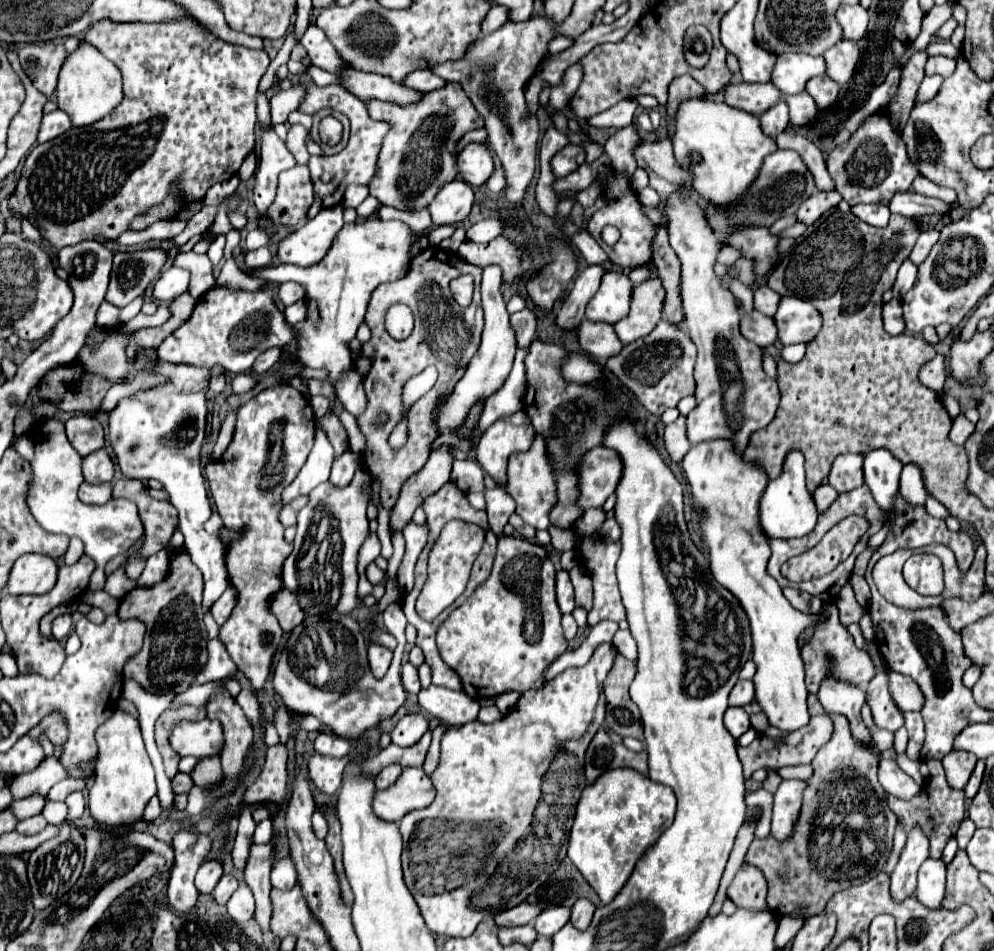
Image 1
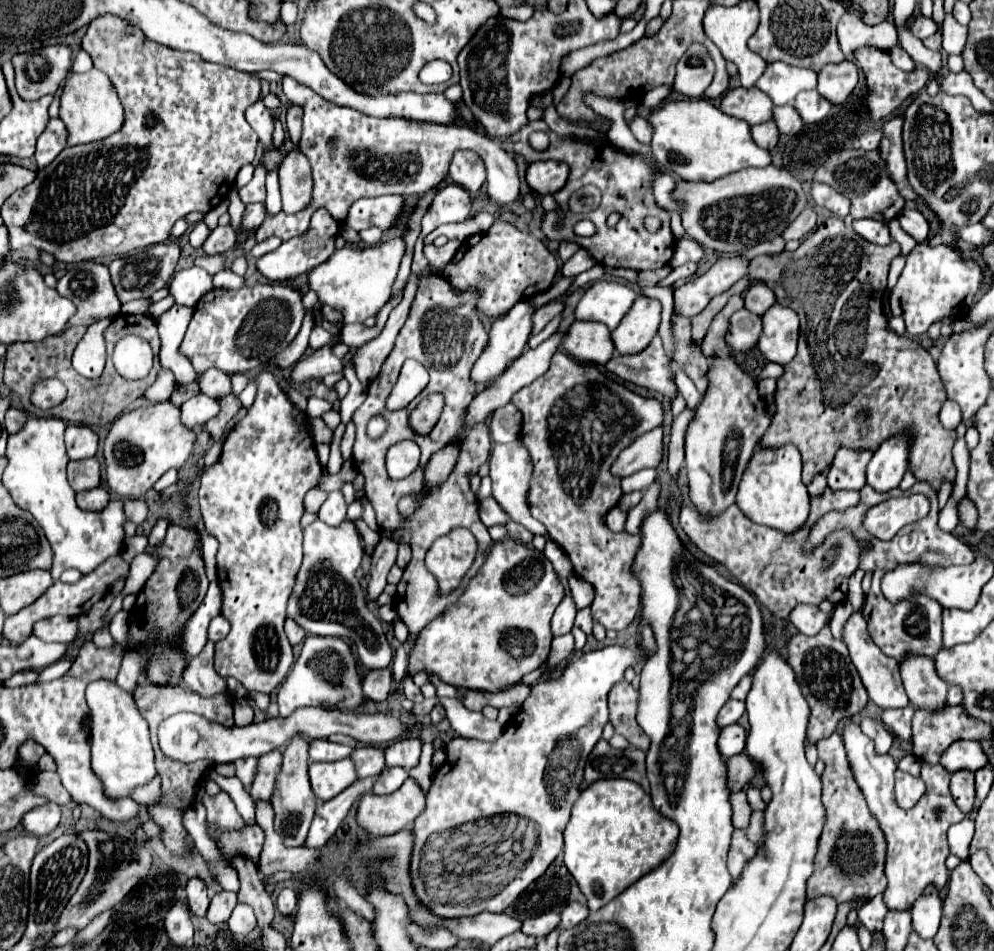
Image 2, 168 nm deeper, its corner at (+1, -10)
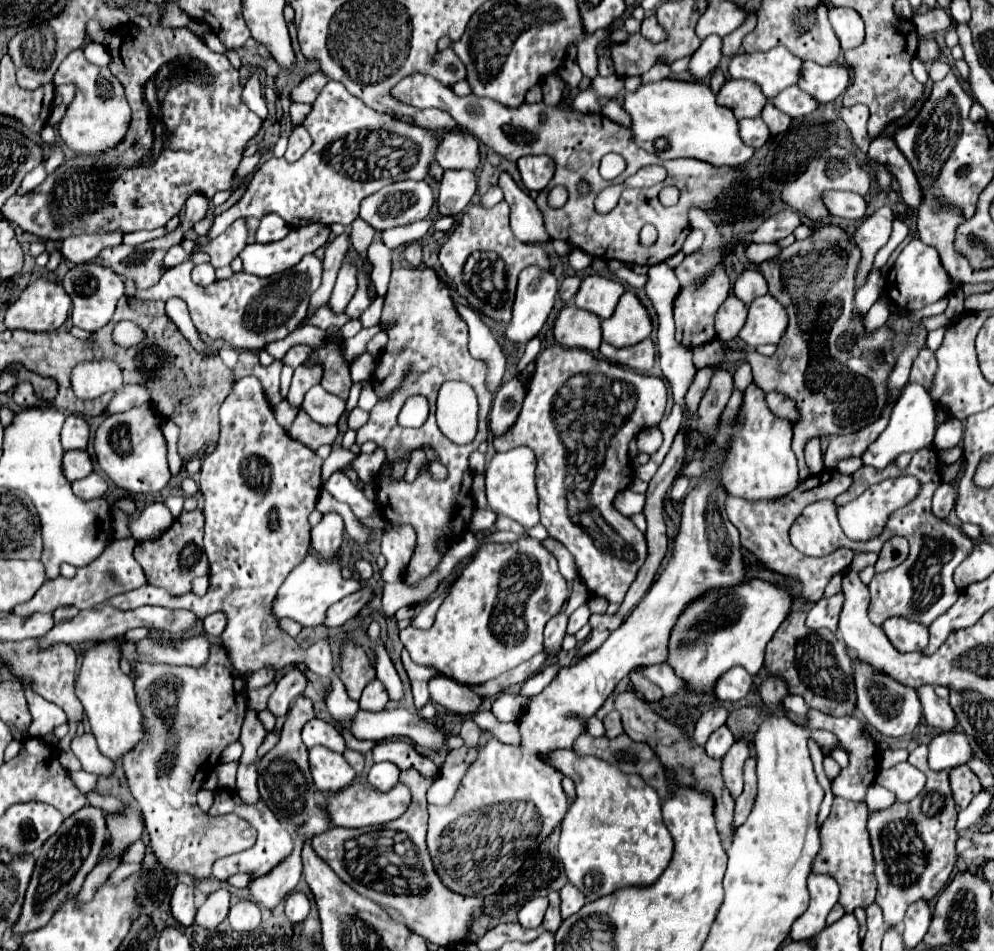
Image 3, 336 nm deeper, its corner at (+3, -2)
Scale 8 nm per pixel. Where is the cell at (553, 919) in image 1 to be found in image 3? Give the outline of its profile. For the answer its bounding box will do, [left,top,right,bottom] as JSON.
[519,898,549,928]

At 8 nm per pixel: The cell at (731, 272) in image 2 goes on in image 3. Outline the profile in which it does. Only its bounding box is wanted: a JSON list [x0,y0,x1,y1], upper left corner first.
[747,244,781,264]

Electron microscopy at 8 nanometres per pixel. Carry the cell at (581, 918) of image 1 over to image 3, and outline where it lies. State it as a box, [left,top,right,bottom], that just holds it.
[561,884,585,918]

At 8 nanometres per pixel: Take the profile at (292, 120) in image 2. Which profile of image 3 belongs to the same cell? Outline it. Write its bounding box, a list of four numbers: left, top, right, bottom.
[291,72,329,104]

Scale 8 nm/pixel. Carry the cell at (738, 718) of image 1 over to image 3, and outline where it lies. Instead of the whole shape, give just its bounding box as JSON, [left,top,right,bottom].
[705,726,735,758]

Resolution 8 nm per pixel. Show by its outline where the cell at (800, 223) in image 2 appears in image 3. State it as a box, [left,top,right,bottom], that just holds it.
[753,208,801,242]

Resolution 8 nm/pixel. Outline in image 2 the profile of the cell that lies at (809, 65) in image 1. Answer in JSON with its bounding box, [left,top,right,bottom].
[757,62,817,106]

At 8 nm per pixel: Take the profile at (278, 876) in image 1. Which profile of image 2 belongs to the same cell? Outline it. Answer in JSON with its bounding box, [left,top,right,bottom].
[275,888,297,916]

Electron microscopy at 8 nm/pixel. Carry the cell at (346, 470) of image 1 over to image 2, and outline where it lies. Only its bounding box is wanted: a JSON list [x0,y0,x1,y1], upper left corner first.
[319,490,347,526]

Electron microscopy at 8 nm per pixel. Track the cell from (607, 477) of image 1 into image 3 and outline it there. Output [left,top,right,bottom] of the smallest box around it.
[637,428,663,454]

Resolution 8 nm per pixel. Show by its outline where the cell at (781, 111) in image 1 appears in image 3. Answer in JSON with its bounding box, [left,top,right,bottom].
[739,118,769,148]

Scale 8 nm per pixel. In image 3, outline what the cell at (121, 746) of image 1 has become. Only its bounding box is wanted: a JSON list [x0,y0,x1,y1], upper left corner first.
[75,638,143,760]

